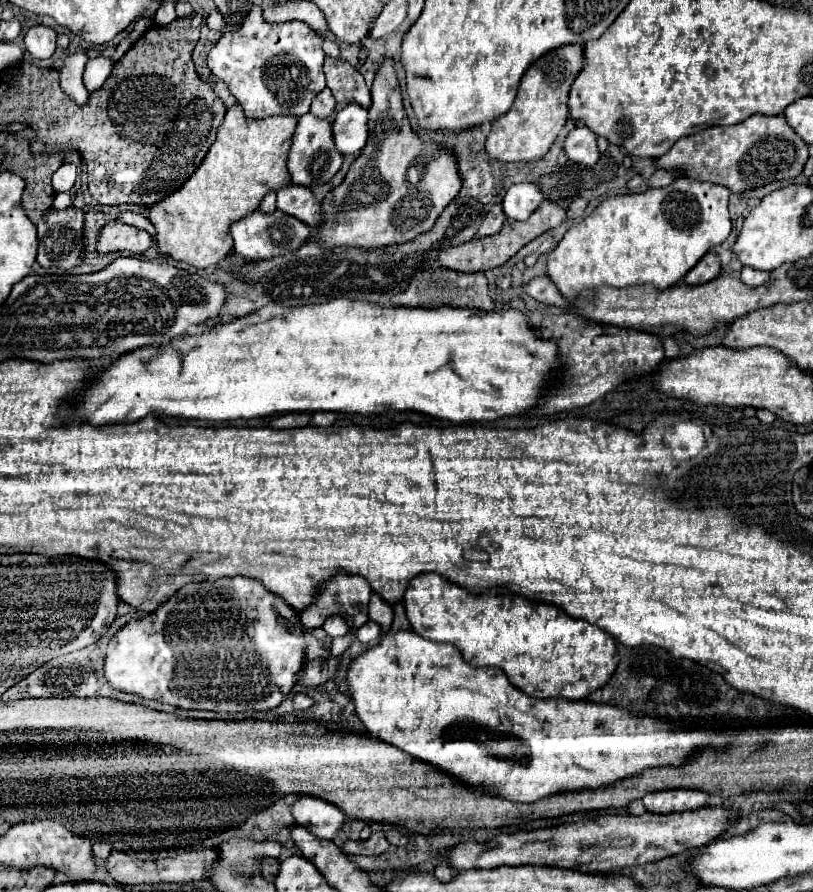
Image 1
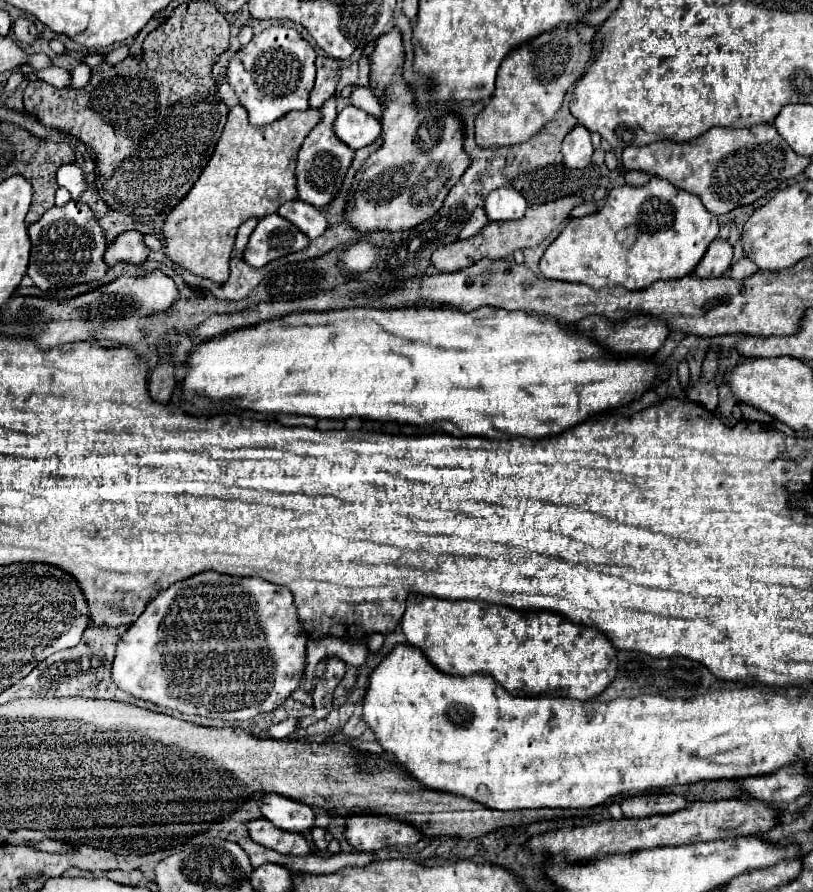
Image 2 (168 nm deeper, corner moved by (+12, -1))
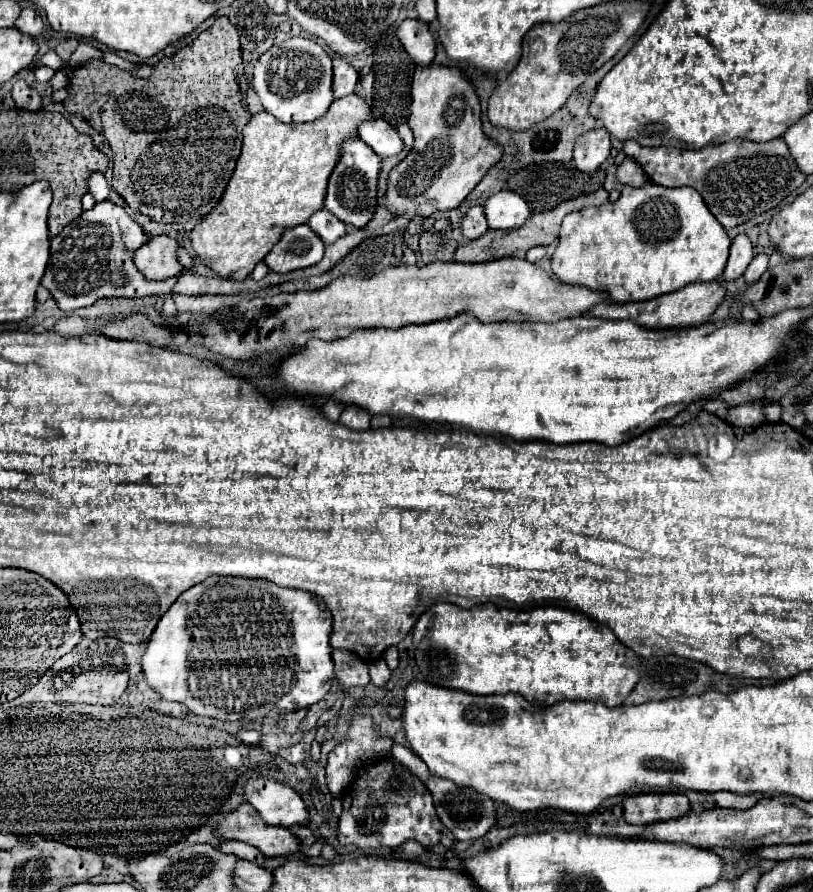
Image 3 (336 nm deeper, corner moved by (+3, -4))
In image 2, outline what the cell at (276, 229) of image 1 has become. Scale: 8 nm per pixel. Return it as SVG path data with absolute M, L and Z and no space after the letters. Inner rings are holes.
M275 213L259 221L249 239L249 247L243 259L251 267L263 267L273 259L301 251L307 245L309 239L293 223Z

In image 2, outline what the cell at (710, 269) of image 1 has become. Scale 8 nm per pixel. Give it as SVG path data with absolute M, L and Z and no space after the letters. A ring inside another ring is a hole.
M715 239L709 245L697 269L693 271L693 275L703 277L703 279L721 277L731 267L731 259L733 259L733 245L727 239Z

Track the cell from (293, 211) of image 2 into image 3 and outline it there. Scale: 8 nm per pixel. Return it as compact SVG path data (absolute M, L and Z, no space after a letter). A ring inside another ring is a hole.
M326 208L314 212L308 222L306 222L320 238L324 244L332 244L336 242L340 236L346 234L346 224L340 222L334 214L330 214Z

